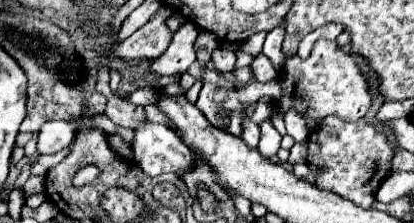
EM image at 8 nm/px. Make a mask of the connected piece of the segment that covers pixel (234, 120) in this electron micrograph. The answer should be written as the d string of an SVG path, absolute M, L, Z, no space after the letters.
M278 78L272 82L248 82L242 88L220 88L216 84L204 84L196 102L196 108L204 114L204 118L234 136L242 134L242 114L250 104L256 104L262 96L270 96L272 100L282 98L282 90L278 86Z

